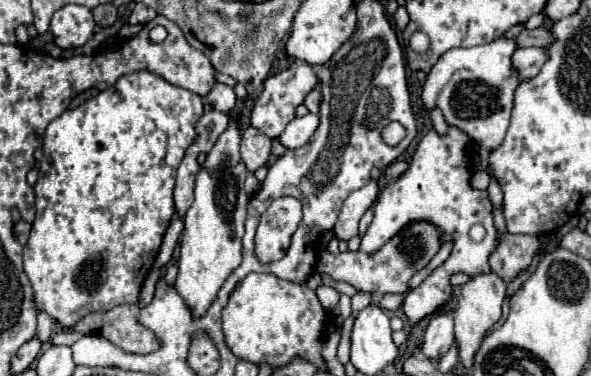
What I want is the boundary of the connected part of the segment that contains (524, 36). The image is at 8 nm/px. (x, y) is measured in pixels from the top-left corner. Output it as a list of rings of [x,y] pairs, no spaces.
[[[540,26],[540,28],[536,28],[536,30],[522,30],[522,32],[514,38],[514,42],[516,42],[518,48],[522,48],[522,46],[548,46],[552,40],[554,40],[554,38],[552,38],[550,30],[544,28],[544,26]]]

